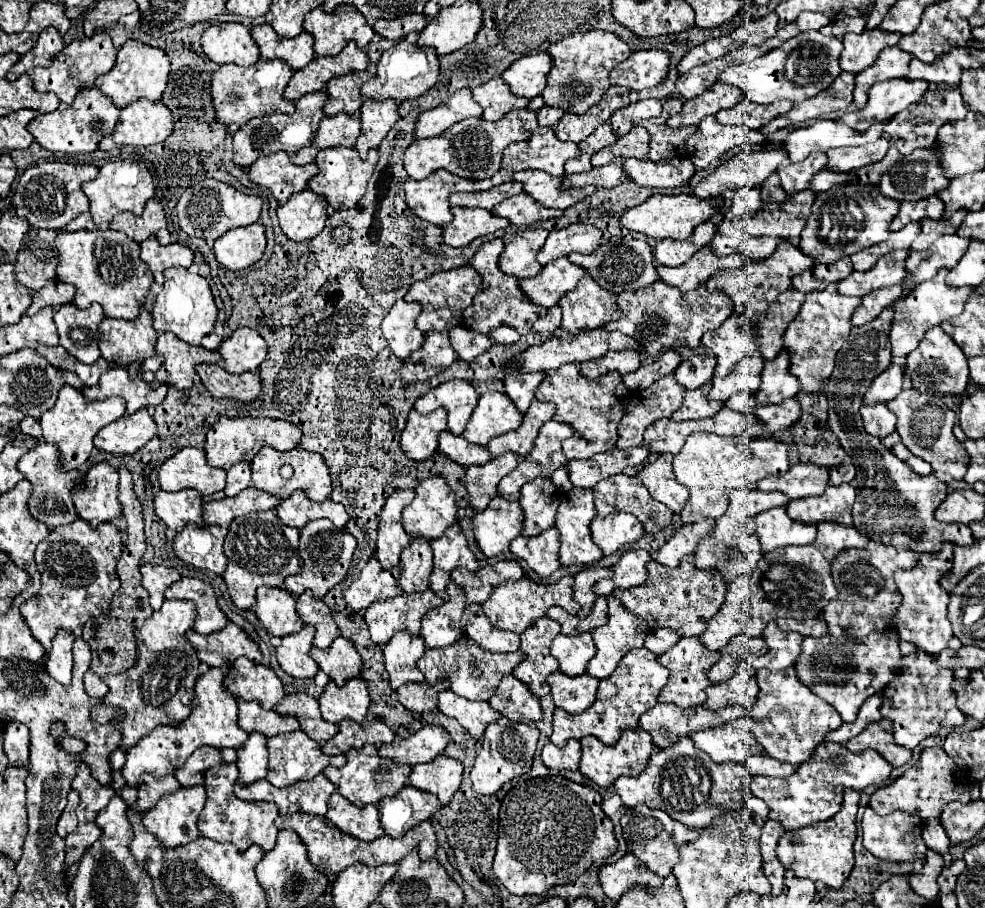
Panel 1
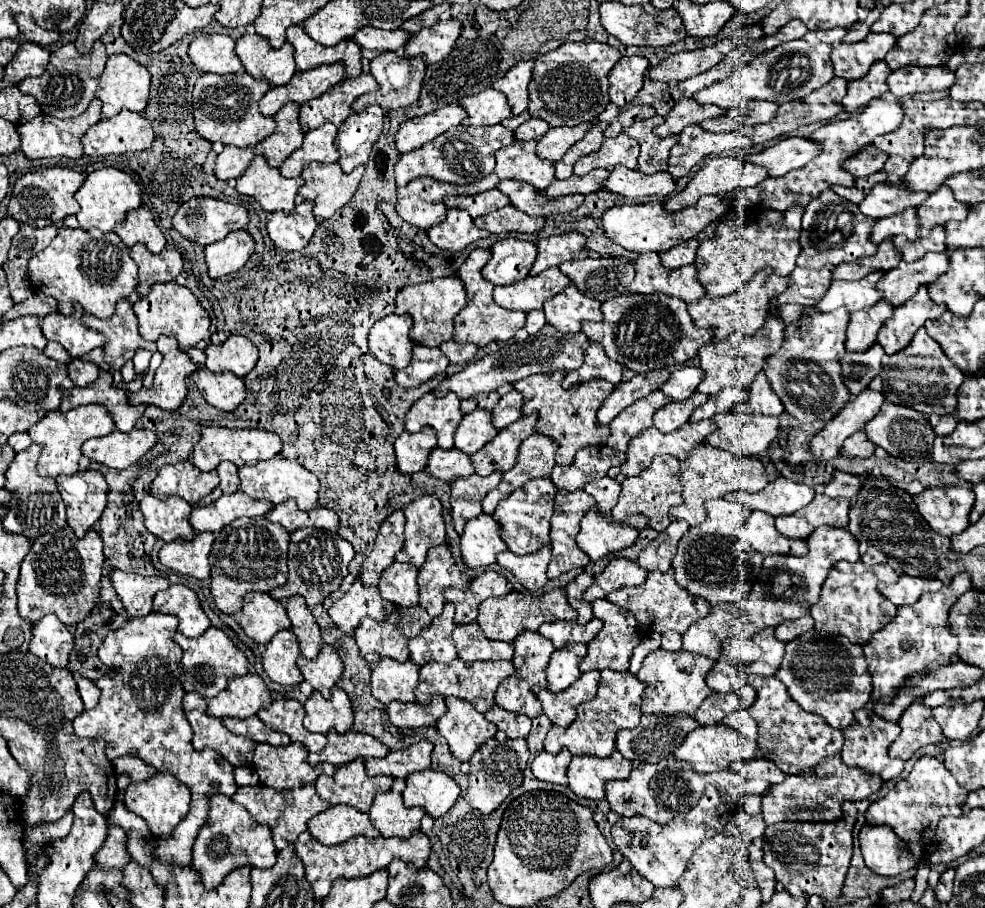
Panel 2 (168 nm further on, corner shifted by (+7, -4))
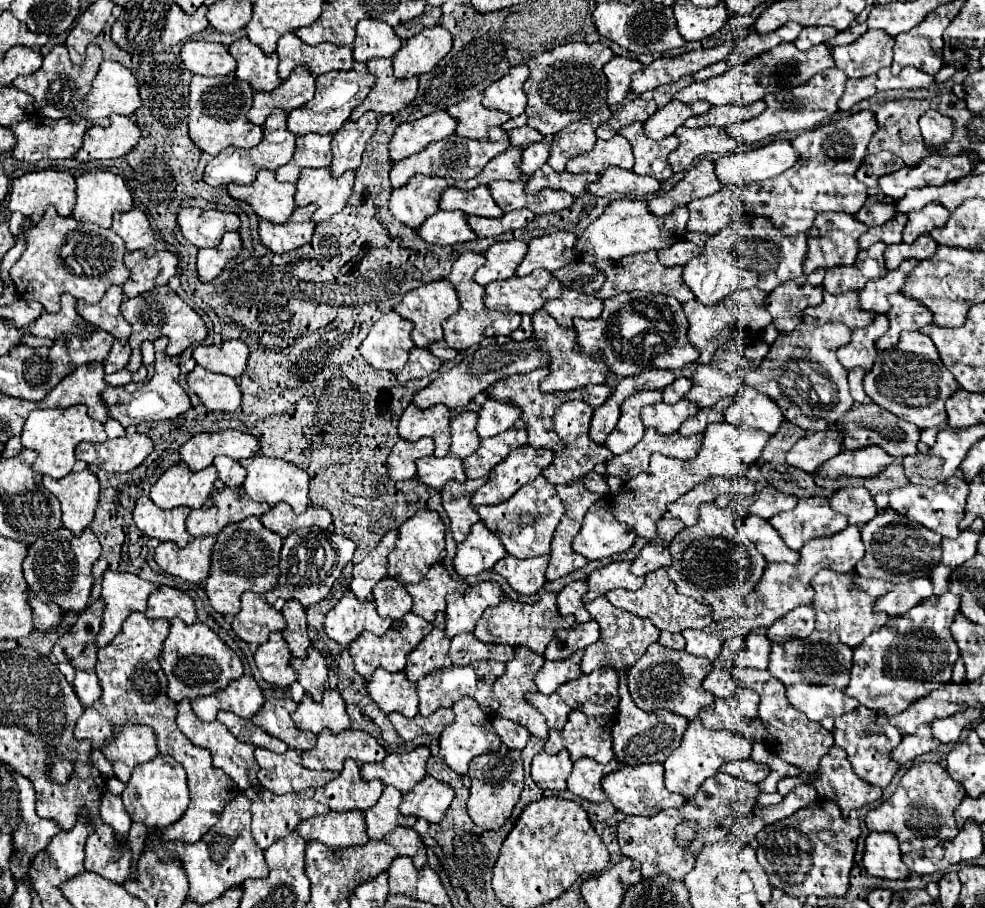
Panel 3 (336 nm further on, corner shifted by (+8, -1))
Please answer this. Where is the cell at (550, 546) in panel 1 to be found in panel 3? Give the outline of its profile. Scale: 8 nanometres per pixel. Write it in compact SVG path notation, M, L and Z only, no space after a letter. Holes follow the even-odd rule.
M504 556L494 564L494 570L502 574L508 584L520 592L520 594L536 594L544 582L546 582L546 566L548 566L548 556L536 556L536 558L514 558L514 556Z

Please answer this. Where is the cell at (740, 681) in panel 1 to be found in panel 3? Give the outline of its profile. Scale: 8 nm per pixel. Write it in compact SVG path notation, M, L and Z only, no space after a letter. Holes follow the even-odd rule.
M738 686L734 696L716 698L708 708L700 710L700 720L704 728L722 730L730 728L738 732L738 724L748 724L758 716L758 696L756 692Z

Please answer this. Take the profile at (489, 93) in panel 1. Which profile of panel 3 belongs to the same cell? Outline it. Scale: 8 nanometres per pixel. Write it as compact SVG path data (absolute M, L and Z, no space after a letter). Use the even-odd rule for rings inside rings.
M478 92L472 98L466 98L448 108L448 112L458 120L456 134L464 138L482 138L486 136L490 126L500 126L508 120L506 112L484 108L482 104L484 94Z

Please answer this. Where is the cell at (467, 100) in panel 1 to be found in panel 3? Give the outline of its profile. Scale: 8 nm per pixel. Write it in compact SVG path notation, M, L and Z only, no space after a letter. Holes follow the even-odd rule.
M446 110L432 112L414 122L404 122L396 128L390 140L390 158L396 162L406 156L412 156L424 150L430 142L454 134L454 130L456 130L456 120L452 120L452 116L448 116Z

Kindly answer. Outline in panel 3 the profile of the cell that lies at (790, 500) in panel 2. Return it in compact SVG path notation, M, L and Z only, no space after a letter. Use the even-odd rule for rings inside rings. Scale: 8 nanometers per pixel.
M766 486L760 494L754 496L752 504L748 504L746 512L748 514L756 514L756 516L762 516L762 518L772 518L784 510L792 510L796 508L798 504L798 498L796 496L790 496L790 494L784 494L784 492L778 492L776 488L772 486Z

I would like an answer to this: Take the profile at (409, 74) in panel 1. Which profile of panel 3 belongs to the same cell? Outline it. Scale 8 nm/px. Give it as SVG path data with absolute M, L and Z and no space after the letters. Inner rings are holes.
M372 58L368 60L370 74L376 76L376 86L372 86L366 100L356 106L350 114L350 120L360 118L364 112L374 110L376 114L394 114L406 108L418 92L418 76L412 78L396 78L392 72L390 58Z

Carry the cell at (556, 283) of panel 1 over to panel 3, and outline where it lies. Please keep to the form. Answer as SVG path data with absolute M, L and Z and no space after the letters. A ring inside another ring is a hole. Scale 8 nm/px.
M536 270L528 276L512 276L486 286L484 302L490 310L532 314L544 306L546 300L558 298L562 284L550 272Z

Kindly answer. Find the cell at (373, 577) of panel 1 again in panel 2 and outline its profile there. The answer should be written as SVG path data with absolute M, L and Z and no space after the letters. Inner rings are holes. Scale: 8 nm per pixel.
M355 579L349 593L345 593L345 597L339 599L329 609L329 617L343 633L351 635L363 617L371 617L375 621L385 621L393 609L395 609L393 603L389 603L389 601L381 599L381 595L377 595L375 585L365 587L361 583L361 579Z

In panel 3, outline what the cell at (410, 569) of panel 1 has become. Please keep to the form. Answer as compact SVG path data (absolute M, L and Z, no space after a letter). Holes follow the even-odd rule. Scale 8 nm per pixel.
M386 576L372 590L376 608L380 616L390 616L392 620L400 620L412 608L412 596L408 596L404 584L396 584L392 576Z

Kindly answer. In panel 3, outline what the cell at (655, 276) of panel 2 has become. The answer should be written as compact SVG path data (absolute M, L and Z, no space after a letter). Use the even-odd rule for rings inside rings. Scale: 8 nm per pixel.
M642 252L642 254L634 254L634 256L624 256L624 258L612 262L604 272L606 272L604 288L600 292L596 292L596 298L600 298L600 300L616 296L624 290L628 290L628 292L630 290L644 290L644 292L660 292L660 294L664 292L668 296L674 296L680 302L694 300L692 290L688 290L682 280L682 268L664 268L658 262L656 252Z

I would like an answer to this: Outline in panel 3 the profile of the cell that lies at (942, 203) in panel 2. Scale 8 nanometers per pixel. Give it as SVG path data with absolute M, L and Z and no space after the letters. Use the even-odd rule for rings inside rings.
M928 204L922 210L908 214L908 224L904 228L904 242L912 244L920 234L932 232L948 222L950 212L942 204Z

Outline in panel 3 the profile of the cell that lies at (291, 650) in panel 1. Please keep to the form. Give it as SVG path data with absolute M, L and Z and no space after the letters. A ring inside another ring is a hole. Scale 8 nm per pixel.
M272 632L270 640L258 646L254 658L266 682L282 686L282 688L296 682L296 672L290 666L292 656L288 652L288 644L282 640L282 632Z

